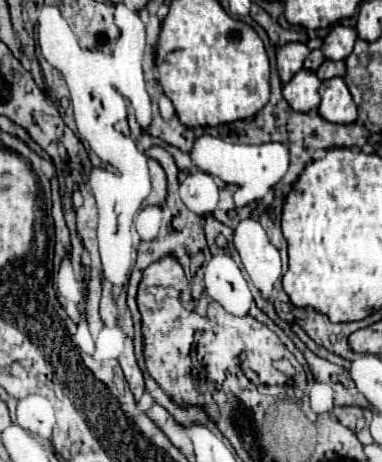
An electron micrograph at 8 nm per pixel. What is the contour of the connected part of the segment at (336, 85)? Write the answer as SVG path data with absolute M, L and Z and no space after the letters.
M342 78L324 80L320 86L320 116L334 124L352 124L356 122L356 104L350 96L348 86Z

